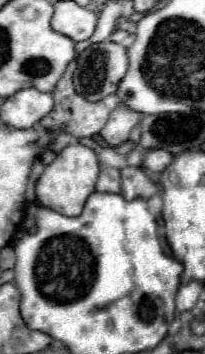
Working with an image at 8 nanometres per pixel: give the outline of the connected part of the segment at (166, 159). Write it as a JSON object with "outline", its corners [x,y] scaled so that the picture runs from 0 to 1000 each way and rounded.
{"outline":[[[741,421],[702,432],[702,477],[741,483],[741,489],[790,489],[829,460],[839,460],[849,438],[800,427],[800,421]]]}

